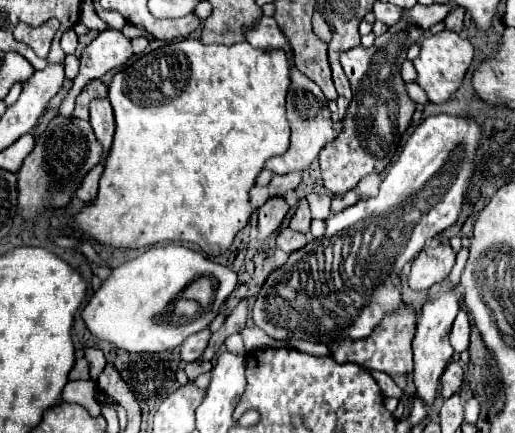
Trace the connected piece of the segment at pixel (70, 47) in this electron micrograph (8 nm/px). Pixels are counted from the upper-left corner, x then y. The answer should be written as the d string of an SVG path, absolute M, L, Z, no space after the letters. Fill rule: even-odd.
M72 28L62 35L60 45L66 55L75 53L78 45L78 36Z

